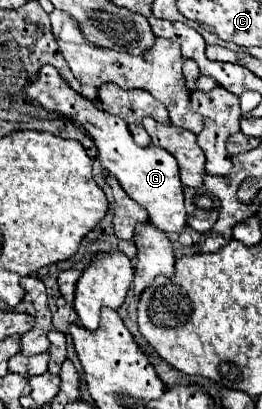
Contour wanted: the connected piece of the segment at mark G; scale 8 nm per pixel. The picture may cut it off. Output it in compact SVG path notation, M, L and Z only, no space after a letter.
M44 65L36 79L24 87L24 93L32 101L38 101L44 109L72 119L80 129L84 129L92 137L92 141L98 147L98 159L102 167L118 179L118 183L130 199L134 199L148 211L150 223L154 227L158 227L164 233L180 233L186 227L186 209L182 183L178 177L178 163L170 153L166 153L166 149L158 149L154 145L136 145L130 137L130 131L126 129L126 123L120 117L108 115L94 101L76 93L60 75L60 71L52 65Z

